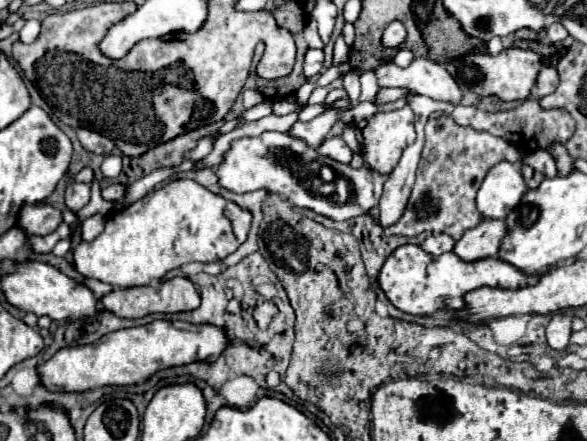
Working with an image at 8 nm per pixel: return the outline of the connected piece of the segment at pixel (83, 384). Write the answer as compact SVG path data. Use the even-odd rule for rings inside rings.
M154 320L144 326L110 332L94 344L82 348L60 348L50 360L36 366L40 384L52 392L84 392L108 384L138 384L162 368L182 366L196 360L212 362L226 348L228 340L222 328L210 324L190 324L182 320Z

